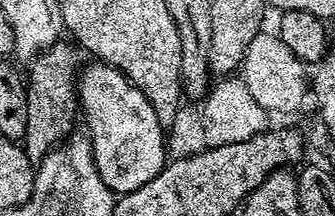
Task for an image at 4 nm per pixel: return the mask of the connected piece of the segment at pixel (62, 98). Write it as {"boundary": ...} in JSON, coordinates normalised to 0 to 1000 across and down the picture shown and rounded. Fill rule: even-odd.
{"boundary":[[[173,190],[110,255],[78,329],[78,606],[60,648],[84,736],[116,759],[173,667],[218,611],[224,551],[233,551],[233,264],[191,190]]]}

